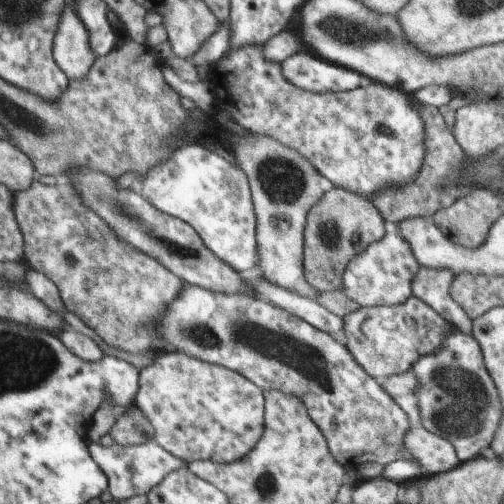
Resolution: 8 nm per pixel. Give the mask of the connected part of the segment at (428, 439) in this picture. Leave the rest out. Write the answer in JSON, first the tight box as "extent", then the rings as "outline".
{"extent":[405,426,462,476],"outline":[[[423,426],[411,428],[407,433],[405,445],[413,456],[418,458],[419,464],[424,468],[427,476],[451,471],[462,463],[453,444],[444,440],[440,435],[428,432]]]}

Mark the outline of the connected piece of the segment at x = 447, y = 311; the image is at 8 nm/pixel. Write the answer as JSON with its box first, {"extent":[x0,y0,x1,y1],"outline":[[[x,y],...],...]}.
{"extent":[411,266,472,333],"outline":[[[419,266],[411,282],[413,295],[429,303],[447,323],[457,325],[464,333],[470,333],[472,320],[452,297],[453,270]]]}

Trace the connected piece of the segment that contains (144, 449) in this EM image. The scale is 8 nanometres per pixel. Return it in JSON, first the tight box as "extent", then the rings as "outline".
{"extent":[90,440,182,501],"outline":[[[155,440],[146,441],[144,444],[122,446],[114,443],[104,446],[102,443],[91,443],[90,454],[94,462],[101,467],[108,476],[109,492],[114,499],[124,501],[136,495],[147,495],[148,491],[160,484],[160,481],[170,472],[182,466],[182,460],[171,452],[164,450]]]}

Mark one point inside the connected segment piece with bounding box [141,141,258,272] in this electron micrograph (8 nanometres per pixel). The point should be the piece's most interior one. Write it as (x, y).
(202, 188)

